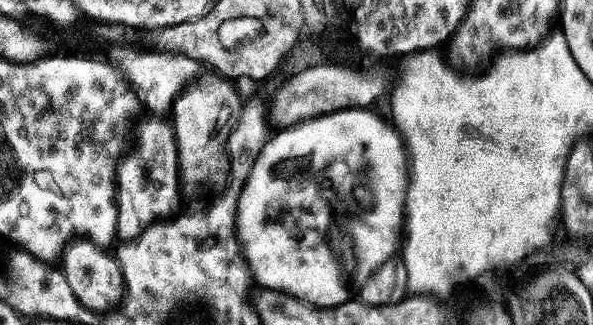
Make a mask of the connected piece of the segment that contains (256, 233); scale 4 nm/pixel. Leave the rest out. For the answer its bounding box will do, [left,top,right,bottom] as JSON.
[234,108,408,309]

